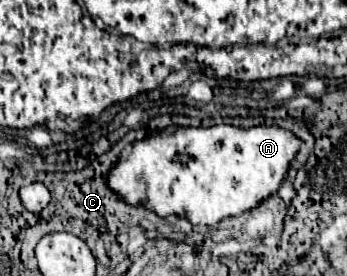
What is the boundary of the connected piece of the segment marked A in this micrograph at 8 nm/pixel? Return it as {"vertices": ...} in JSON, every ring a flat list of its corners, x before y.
{"vertices":[[213,126,213,128,165,128,157,134,147,136,143,142,135,142,131,152,109,172,107,184,119,192,125,202,145,202,147,208,159,216,185,214,193,224,217,224,219,220,255,208,263,198,275,192,287,174,289,160,297,154,299,140,291,132,275,126,255,126,241,130,235,126]]}

